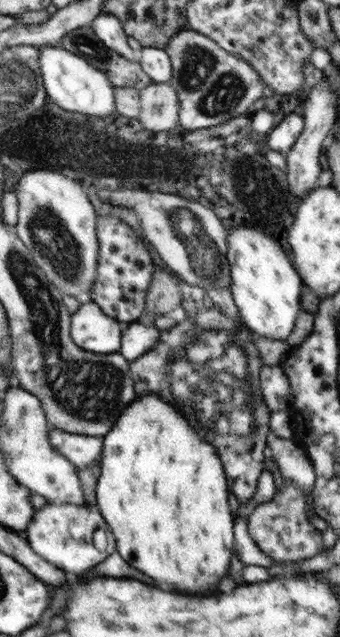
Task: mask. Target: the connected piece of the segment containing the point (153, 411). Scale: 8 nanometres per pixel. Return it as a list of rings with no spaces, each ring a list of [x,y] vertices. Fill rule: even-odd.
[[[145,395],[137,401],[131,403],[131,407],[125,411],[125,415],[119,417],[119,421],[109,430],[109,433],[104,436],[104,446],[102,456],[100,459],[100,475],[96,485],[96,505],[101,515],[105,518],[107,525],[115,535],[117,541],[117,553],[131,565],[151,577],[153,581],[157,581],[159,585],[167,585],[171,589],[179,589],[179,591],[189,591],[189,593],[197,593],[203,595],[209,589],[218,589],[221,579],[228,575],[229,563],[231,557],[236,549],[235,536],[234,536],[234,517],[229,508],[230,493],[224,467],[217,453],[216,447],[209,442],[200,438],[193,426],[189,424],[187,418],[182,416],[177,410],[173,409],[171,405],[167,405],[161,397],[157,395]]]

